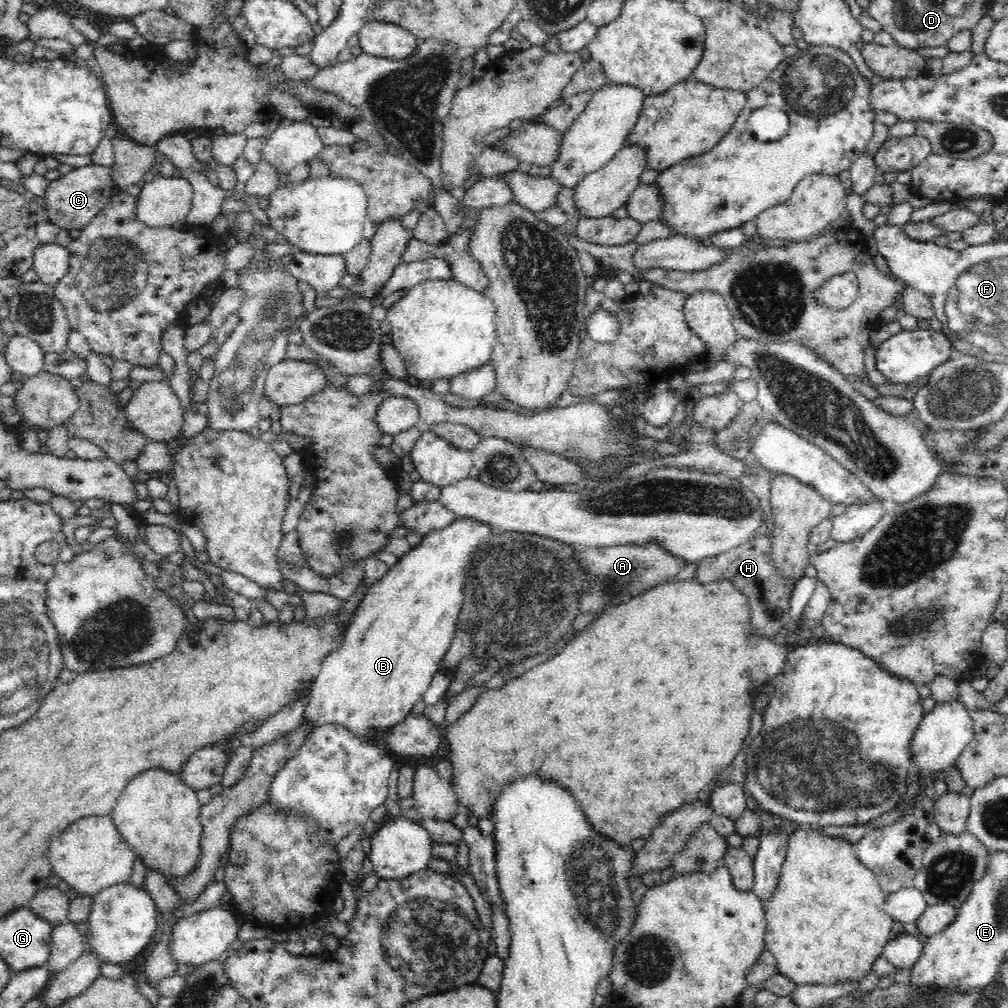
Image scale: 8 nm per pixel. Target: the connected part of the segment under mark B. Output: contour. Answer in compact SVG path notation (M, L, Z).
M456 516L446 528L422 536L422 542L416 548L411 546L405 552L408 554L388 568L387 574L368 588L353 612L344 632L344 642L322 662L308 694L305 722L311 722L314 727L339 724L372 742L376 732L384 732L404 722L414 706L423 700L424 692L438 672L438 664L450 648L463 607L466 570L470 568L477 548L492 535L493 528L487 524Z

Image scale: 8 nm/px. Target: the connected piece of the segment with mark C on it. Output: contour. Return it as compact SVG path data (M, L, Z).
M99 164L76 167L69 173L60 175L55 181L50 181L43 196L49 222L68 231L82 231L113 197L114 187L110 168Z

